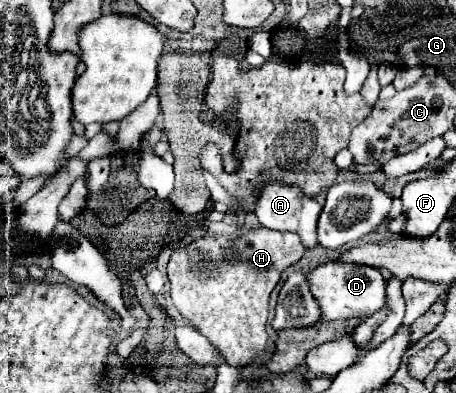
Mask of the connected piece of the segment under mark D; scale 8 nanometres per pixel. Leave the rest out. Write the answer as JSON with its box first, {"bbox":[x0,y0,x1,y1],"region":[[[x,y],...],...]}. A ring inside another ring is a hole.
{"bbox":[305,262,385,322],"region":[[[327,262],[317,268],[311,268],[305,274],[305,278],[321,310],[319,322],[353,318],[353,316],[367,318],[385,306],[385,278],[381,276],[377,268],[359,266],[359,264],[343,264],[343,262]]]}

